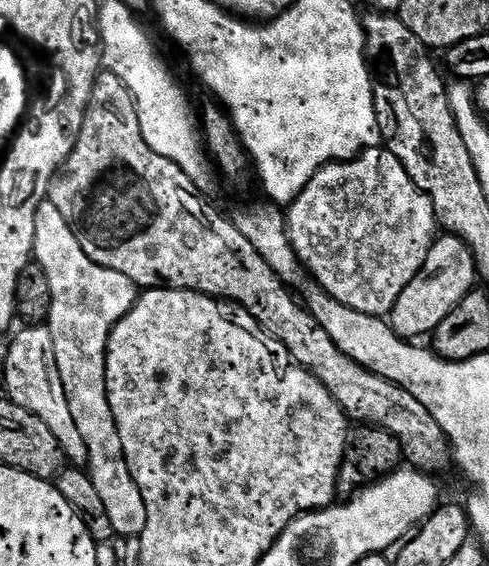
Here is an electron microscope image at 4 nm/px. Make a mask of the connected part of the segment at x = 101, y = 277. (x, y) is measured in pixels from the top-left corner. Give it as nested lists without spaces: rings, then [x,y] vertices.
[[[48,201],[37,207],[33,257],[43,273],[47,273],[47,281],[51,285],[51,313],[47,326],[51,341],[55,341],[55,365],[59,365],[59,377],[63,377],[63,393],[67,393],[67,405],[71,405],[75,426],[79,429],[83,442],[87,444],[89,476],[95,490],[99,492],[103,506],[107,508],[114,536],[139,537],[143,529],[147,529],[147,505],[143,501],[143,493],[139,493],[139,485],[135,485],[135,477],[131,477],[131,469],[123,453],[123,441],[119,441],[119,429],[107,401],[107,345],[117,322],[137,304],[139,288],[130,279],[123,277],[123,273],[115,273],[115,269],[107,269],[91,261],[91,257],[83,253],[83,245],[79,245],[71,225],[63,221],[63,213],[59,213],[59,209],[55,209],[55,205]]]

